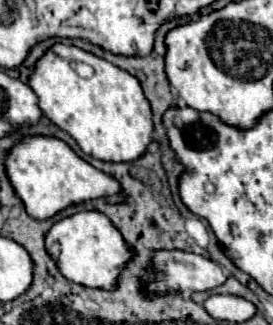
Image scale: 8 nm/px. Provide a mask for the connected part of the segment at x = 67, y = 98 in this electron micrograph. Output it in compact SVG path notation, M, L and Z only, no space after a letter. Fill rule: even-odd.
M56 43L34 63L28 85L40 99L40 111L62 131L70 133L86 155L118 163L134 161L134 157L140 157L142 149L146 149L152 133L150 105L138 81L106 59L74 45ZM72 63L90 65L94 75L86 79L80 77L72 69Z

